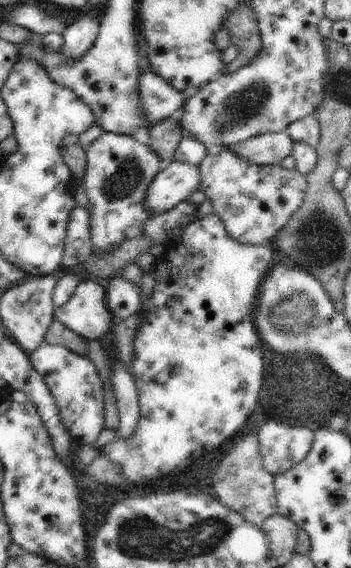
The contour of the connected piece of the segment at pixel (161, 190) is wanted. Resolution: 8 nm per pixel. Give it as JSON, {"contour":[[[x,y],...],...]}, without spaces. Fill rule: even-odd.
{"contour":[[[170,161],[156,174],[144,196],[144,210],[158,215],[186,201],[200,184],[200,168],[188,162]]]}

